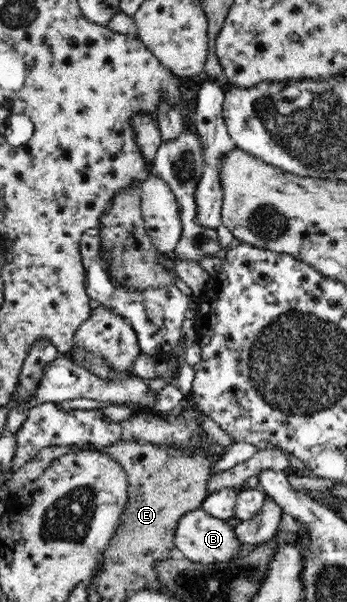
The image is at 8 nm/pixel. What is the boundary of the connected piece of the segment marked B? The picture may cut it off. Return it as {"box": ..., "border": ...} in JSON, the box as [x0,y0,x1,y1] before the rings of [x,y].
{"box":[174,508,241,565],"border":[[[202,508],[184,514],[180,518],[174,536],[174,546],[183,552],[185,558],[206,565],[237,560],[241,545],[235,529],[227,523],[227,520],[213,518],[213,515],[207,514]]]}

